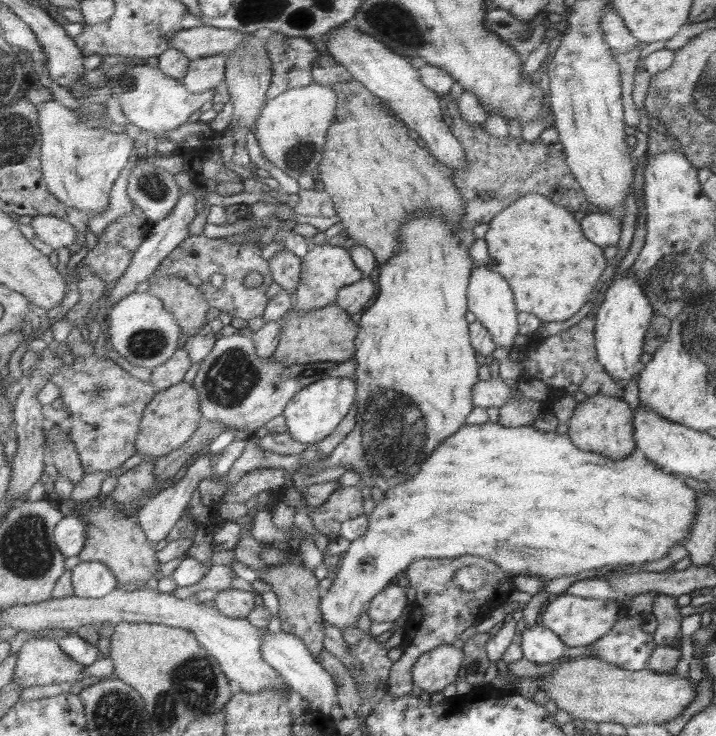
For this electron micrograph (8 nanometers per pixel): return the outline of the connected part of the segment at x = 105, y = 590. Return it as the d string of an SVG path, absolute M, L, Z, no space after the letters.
M81 561L71 568L71 584L76 596L103 598L119 588L116 574L103 562Z

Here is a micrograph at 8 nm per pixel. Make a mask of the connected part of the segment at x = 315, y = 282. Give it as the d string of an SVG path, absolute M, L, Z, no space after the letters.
M329 243L309 246L302 262L300 285L295 292L293 306L293 309L300 313L335 304L341 289L363 280L366 276L365 272L356 265L349 249L345 246L329 245Z

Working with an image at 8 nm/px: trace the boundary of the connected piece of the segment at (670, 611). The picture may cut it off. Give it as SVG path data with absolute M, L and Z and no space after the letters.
M661 593L654 596L650 614L657 620L657 627L652 634L656 645L671 646L677 636L680 636L679 623L682 616L678 613L678 606L674 597Z

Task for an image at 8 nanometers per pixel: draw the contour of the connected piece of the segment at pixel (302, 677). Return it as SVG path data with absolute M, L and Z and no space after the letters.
M283 630L280 633L269 631L264 636L263 655L264 659L282 674L292 691L299 693L315 711L328 715L331 708L338 703L337 683L333 676L325 670L321 661L317 662L312 651L297 635Z

